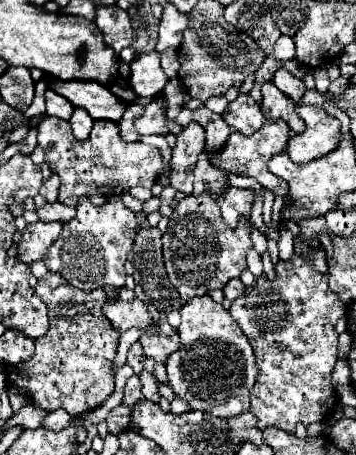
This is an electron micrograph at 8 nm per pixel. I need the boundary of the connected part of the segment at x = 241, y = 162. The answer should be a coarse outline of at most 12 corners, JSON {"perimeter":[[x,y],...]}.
{"perimeter":[[275,120],[251,136],[233,132],[215,152],[215,166],[251,176],[275,196],[287,196],[285,180],[267,160],[285,150],[289,126]]}

